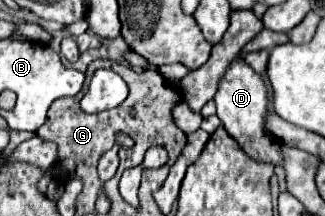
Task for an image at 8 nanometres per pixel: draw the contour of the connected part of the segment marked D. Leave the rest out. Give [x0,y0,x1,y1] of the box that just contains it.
[213,56,281,166]

